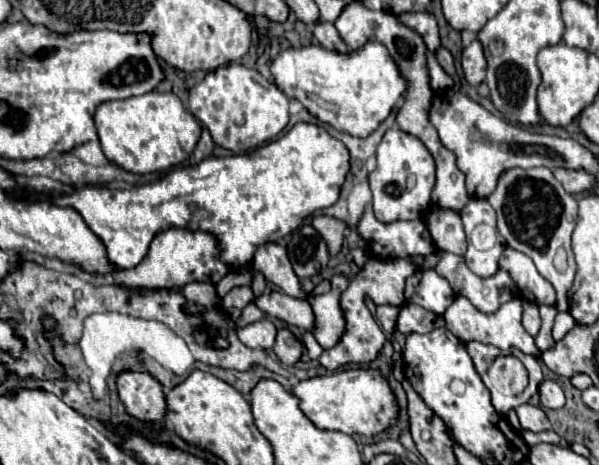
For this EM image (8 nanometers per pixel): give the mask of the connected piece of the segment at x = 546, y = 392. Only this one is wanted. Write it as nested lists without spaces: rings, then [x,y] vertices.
[[[543,380],[539,386],[539,394],[541,394],[541,404],[545,408],[563,408],[565,406],[565,394],[561,390],[561,386],[553,380]]]

